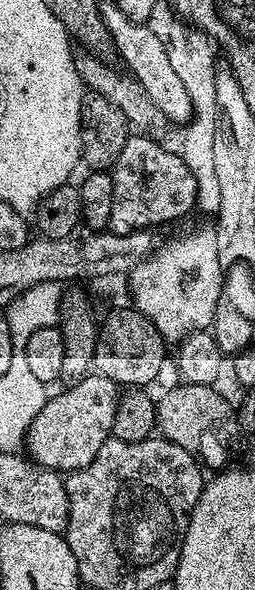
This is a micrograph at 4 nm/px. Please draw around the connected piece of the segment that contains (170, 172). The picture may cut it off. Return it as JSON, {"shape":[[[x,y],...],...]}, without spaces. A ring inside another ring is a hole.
{"shape":[[[144,135],[130,136],[115,160],[111,170],[115,183],[115,199],[111,206],[111,219],[108,232],[127,235],[140,229],[152,230],[153,225],[161,225],[164,221],[177,221],[184,213],[193,213],[197,203],[197,184],[195,175],[187,171],[187,163],[183,163],[180,152],[164,149],[160,140]]]}

